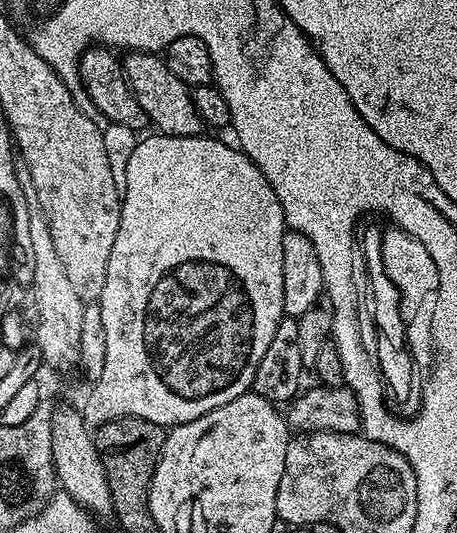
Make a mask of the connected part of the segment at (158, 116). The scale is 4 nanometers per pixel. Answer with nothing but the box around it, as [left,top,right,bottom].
[122,50,205,138]

